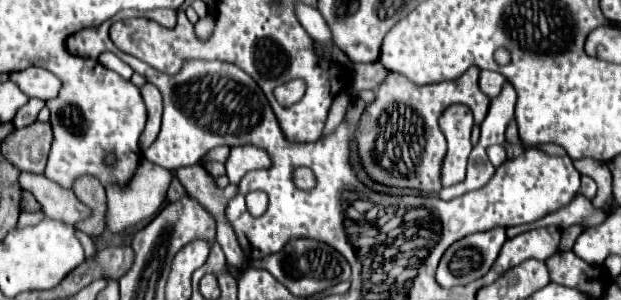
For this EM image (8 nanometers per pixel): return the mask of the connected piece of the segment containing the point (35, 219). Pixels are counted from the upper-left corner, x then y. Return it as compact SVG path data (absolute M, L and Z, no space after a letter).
M22 211L19 215L17 226L25 227L38 224L44 218L44 216L45 215L42 211L37 211L34 213Z

